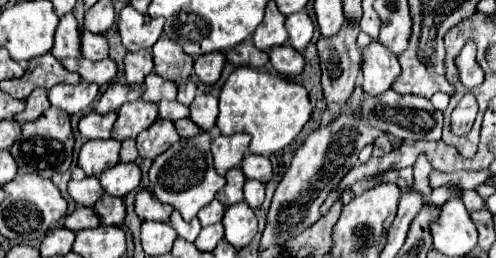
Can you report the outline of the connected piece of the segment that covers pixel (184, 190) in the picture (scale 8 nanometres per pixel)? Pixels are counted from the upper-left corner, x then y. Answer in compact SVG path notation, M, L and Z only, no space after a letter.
M208 132L188 140L182 138L178 144L172 144L172 148L168 148L162 156L154 158L150 168L150 182L160 202L176 208L184 220L192 220L200 212L200 208L210 204L216 192L222 190L226 184L226 178L220 176L212 166Z

